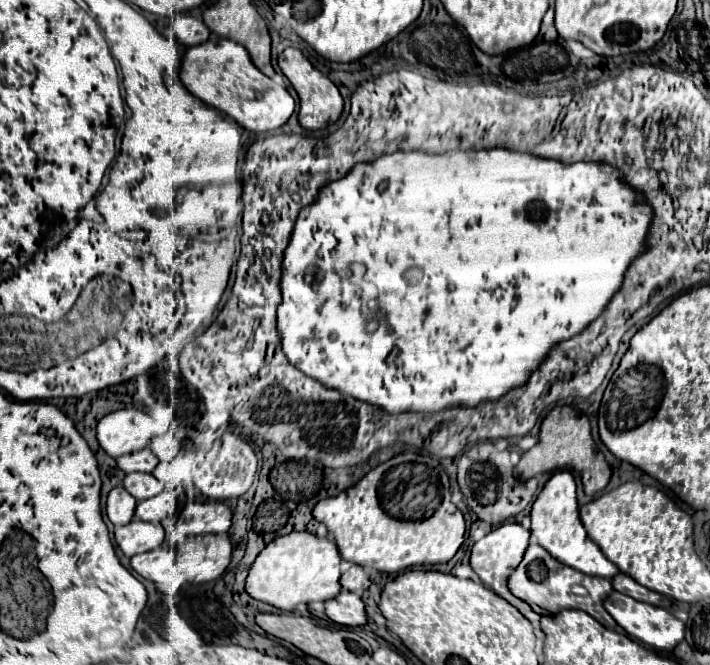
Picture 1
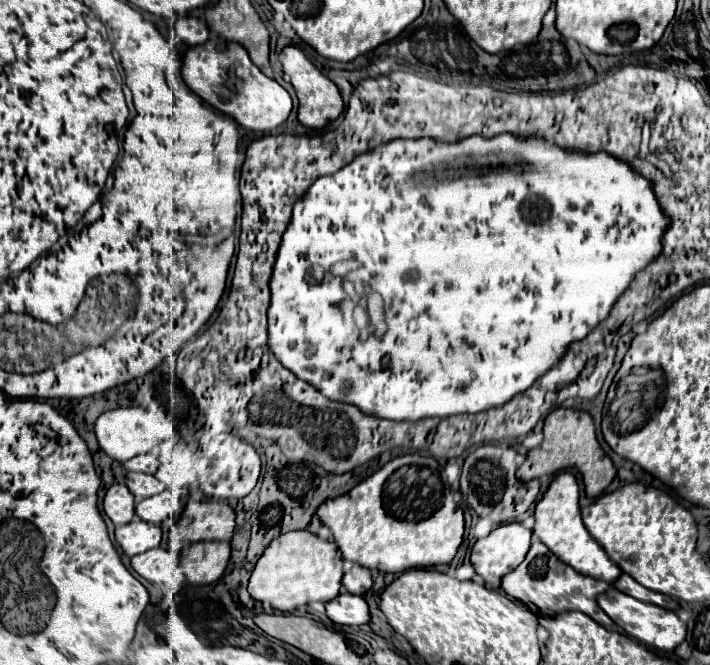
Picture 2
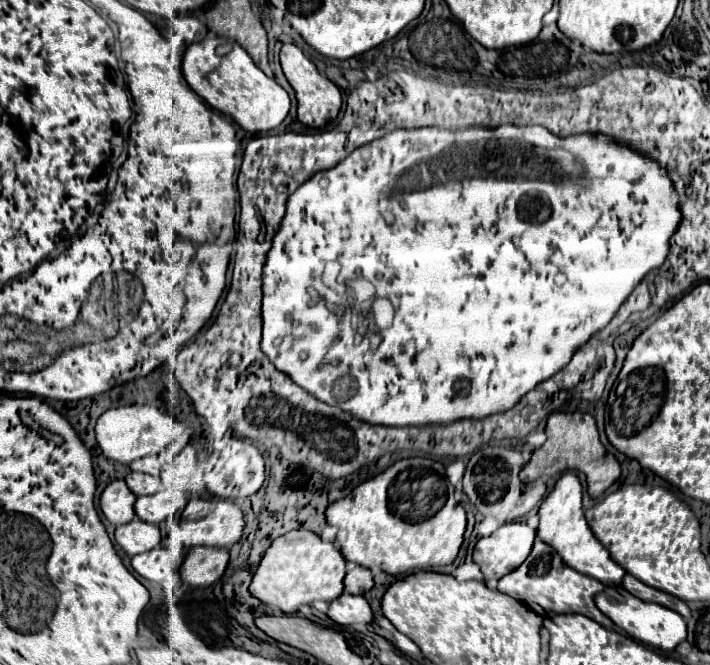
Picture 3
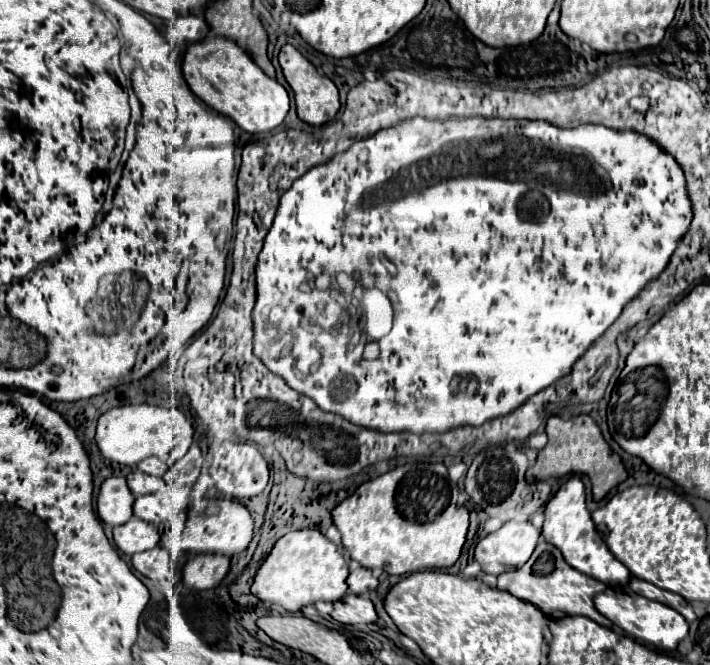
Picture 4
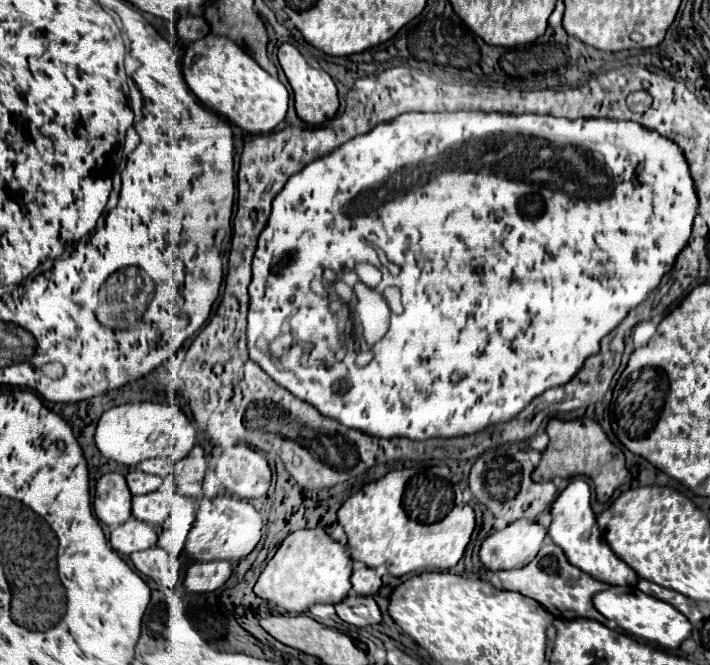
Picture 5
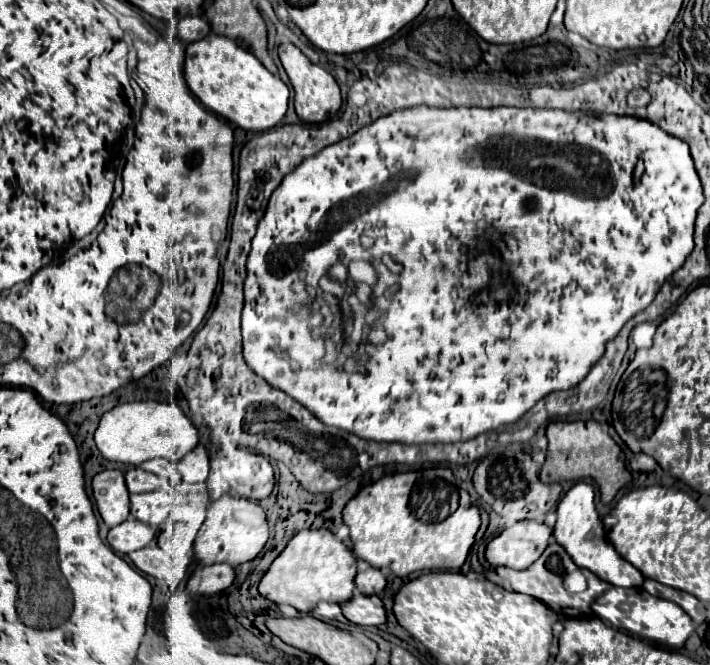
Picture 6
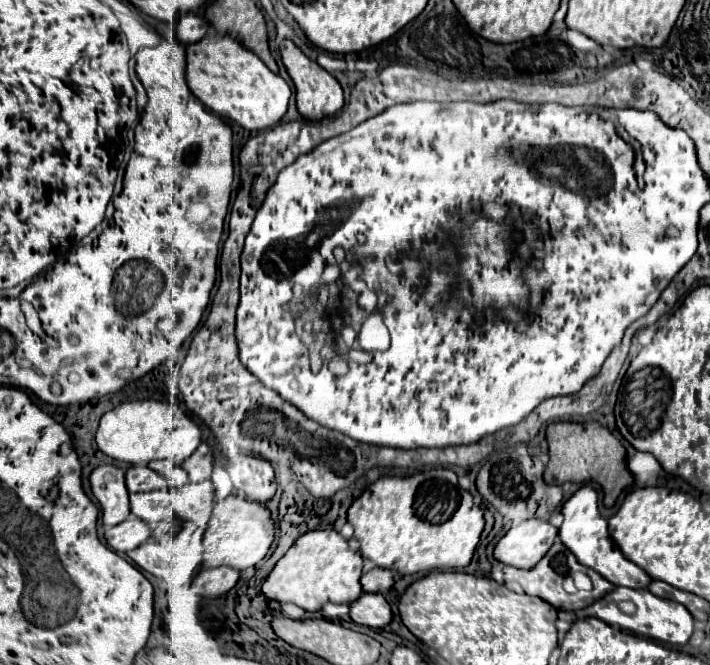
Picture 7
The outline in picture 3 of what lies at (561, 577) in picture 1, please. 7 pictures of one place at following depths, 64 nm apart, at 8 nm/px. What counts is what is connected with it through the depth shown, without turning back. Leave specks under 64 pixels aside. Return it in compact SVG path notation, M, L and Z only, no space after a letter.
M536 538L534 548L532 548L530 556L524 560L524 564L498 580L498 590L528 604L528 608L532 608L534 612L538 612L544 618L554 616L554 614L574 612L574 614L584 614L584 616L596 620L604 628L614 626L612 620L606 618L594 604L594 596L604 590L604 584L566 566L564 560L560 558L560 554L550 544L544 544L540 538Z

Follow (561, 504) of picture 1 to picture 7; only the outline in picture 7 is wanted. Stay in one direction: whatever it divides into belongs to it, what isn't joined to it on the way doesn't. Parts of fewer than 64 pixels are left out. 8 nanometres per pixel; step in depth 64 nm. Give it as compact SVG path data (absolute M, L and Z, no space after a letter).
M582 486L578 492L574 492L574 496L564 502L562 514L564 514L564 522L558 530L558 536L564 542L564 546L574 552L580 564L596 570L600 576L604 576L614 586L646 588L652 582L652 578L640 566L632 564L620 552L620 548L616 548L614 540L608 534L608 522L598 512L598 494L592 486Z

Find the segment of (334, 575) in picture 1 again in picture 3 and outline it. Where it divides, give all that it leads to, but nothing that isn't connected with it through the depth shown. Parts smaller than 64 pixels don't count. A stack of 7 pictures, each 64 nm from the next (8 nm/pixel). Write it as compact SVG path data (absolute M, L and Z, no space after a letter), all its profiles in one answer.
M292 530L272 542L266 550L250 584L250 594L268 606L278 606L282 612L298 612L302 604L314 600L332 602L344 592L346 560L340 548L332 542L324 542L318 534L308 530Z

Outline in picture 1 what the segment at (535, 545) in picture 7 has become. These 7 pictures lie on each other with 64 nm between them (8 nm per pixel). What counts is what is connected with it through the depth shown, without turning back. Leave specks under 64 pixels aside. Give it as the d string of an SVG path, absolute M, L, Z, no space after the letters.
M506 522L494 530L490 530L484 538L480 538L474 546L472 546L472 568L474 572L480 576L480 580L484 580L484 584L494 590L496 594L500 594L502 598L506 598L510 604L516 607L533 625L539 625L541 616L535 613L528 604L516 598L506 584L506 578L514 572L514 568L520 564L526 548L528 548L528 540L530 540L530 532L526 528L522 528L518 522Z

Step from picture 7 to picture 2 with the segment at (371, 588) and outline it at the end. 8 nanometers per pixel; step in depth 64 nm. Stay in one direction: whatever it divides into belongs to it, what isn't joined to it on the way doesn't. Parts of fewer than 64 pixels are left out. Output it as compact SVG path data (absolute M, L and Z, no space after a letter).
M354 564L352 570L348 570L348 572L344 574L342 584L346 586L348 592L360 594L360 596L362 596L362 594L366 594L366 592L372 588L372 576L370 576L370 570L364 568L364 566Z

